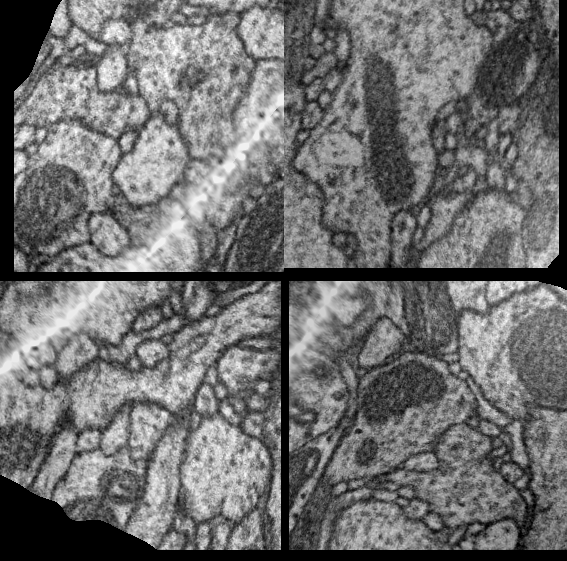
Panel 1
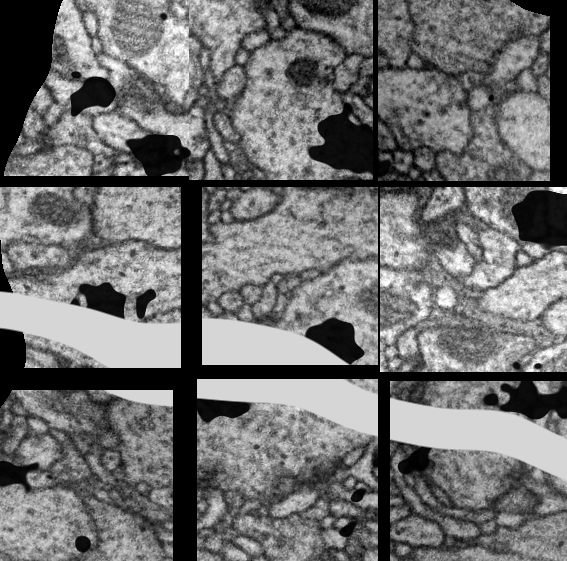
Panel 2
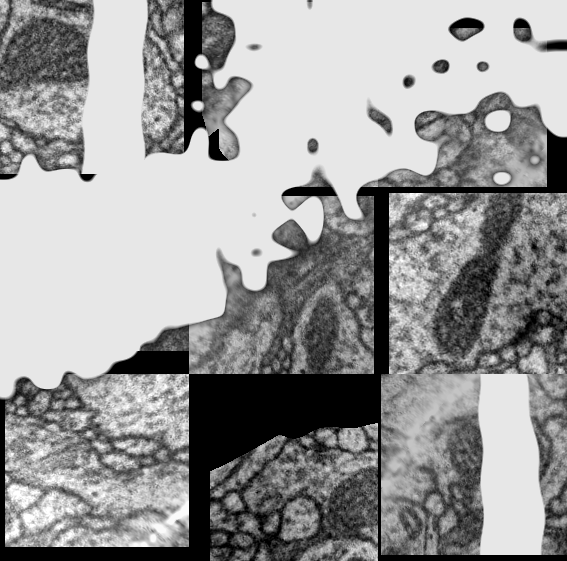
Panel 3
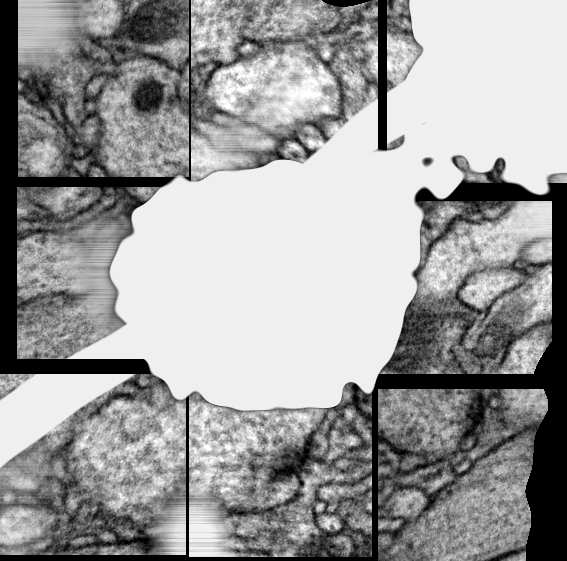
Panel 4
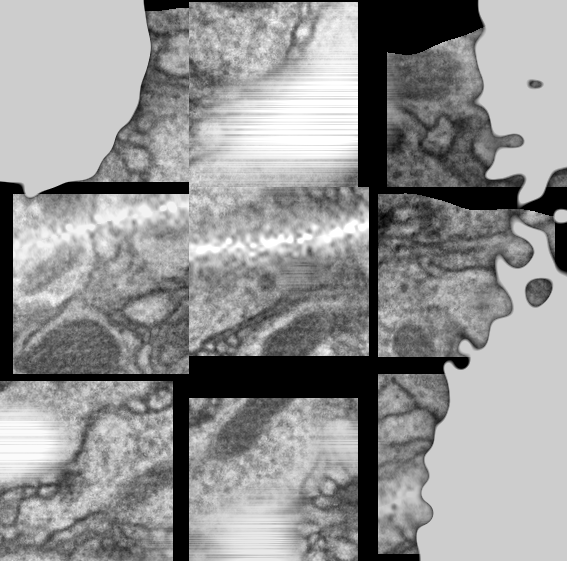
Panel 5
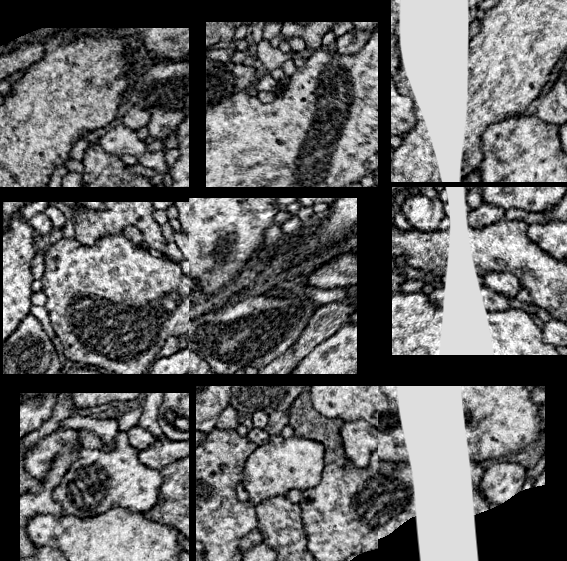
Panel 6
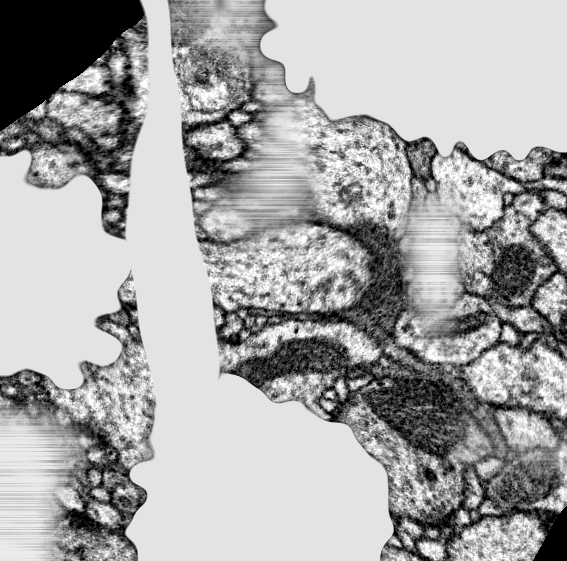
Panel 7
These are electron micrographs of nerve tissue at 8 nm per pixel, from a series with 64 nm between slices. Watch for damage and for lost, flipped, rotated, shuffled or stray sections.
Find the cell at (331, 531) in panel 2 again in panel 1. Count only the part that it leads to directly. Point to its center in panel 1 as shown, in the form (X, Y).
(521, 9)

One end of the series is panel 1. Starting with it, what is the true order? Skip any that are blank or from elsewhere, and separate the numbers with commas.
1, 6, 3, 5, 7, 4, 2

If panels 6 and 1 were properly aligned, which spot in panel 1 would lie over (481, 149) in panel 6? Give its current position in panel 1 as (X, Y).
(263, 448)

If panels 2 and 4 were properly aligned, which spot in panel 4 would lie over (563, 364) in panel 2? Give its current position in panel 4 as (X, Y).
(491, 337)

